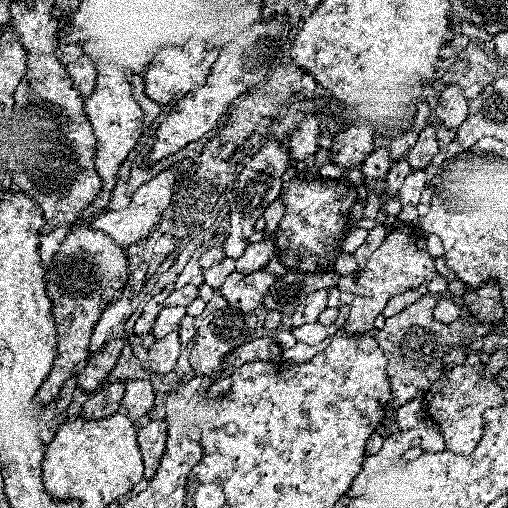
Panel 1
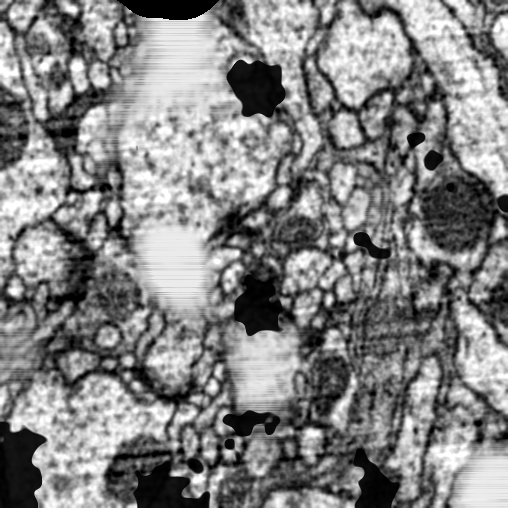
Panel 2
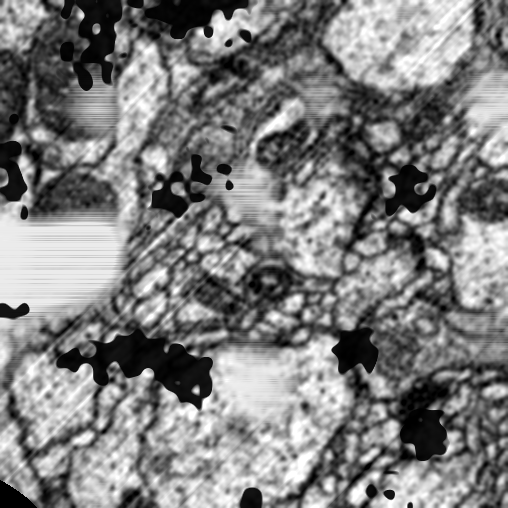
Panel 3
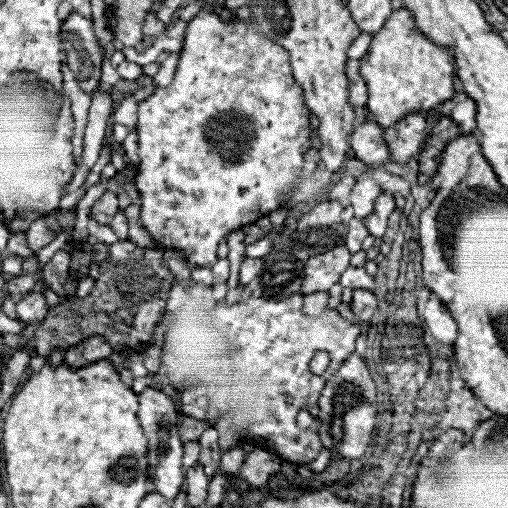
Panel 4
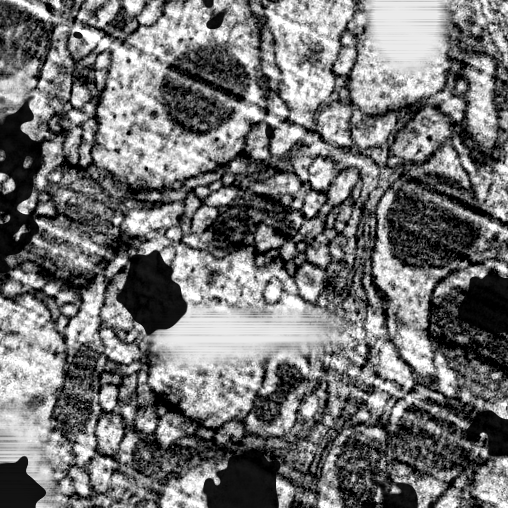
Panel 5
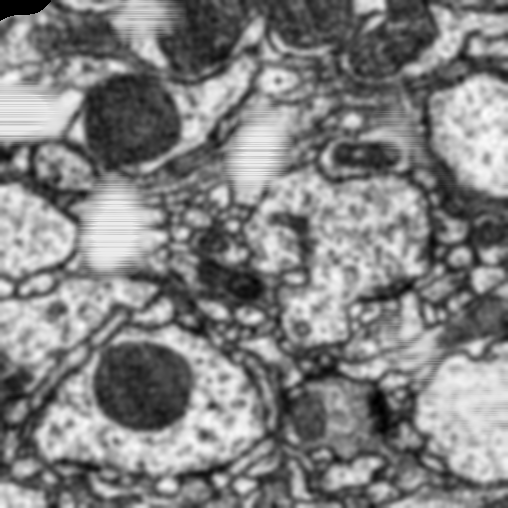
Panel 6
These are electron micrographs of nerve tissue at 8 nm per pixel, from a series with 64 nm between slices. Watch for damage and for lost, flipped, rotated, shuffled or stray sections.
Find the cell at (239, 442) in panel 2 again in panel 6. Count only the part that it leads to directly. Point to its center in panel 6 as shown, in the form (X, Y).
(460, 256)

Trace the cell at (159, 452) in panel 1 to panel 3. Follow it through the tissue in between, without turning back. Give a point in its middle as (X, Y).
(108, 393)

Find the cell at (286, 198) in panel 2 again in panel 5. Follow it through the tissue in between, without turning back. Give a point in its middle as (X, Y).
(307, 15)

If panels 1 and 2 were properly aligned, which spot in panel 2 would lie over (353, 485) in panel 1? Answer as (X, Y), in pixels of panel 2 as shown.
(117, 141)

